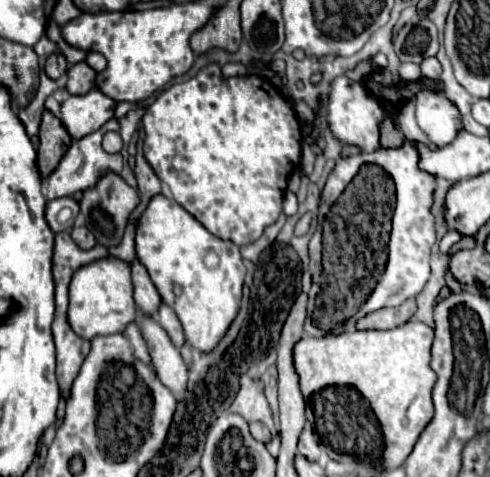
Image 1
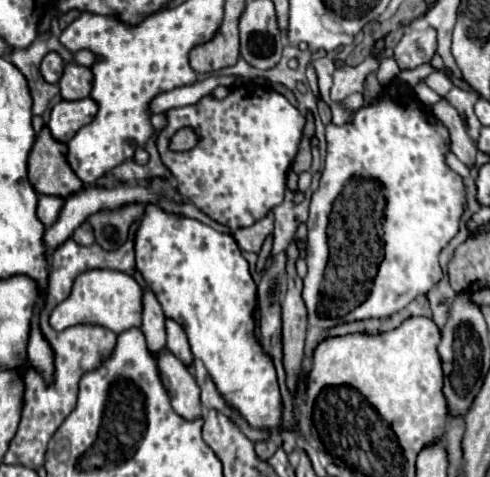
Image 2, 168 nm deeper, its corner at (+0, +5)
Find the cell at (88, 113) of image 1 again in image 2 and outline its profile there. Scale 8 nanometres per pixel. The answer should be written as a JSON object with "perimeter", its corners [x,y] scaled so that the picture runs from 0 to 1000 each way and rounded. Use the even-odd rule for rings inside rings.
{"perimeter":[[[167,205],[167,210],[127,210],[106,226],[98,268],[118,298],[139,298],[167,264],[184,260],[200,235],[196,210]]]}

